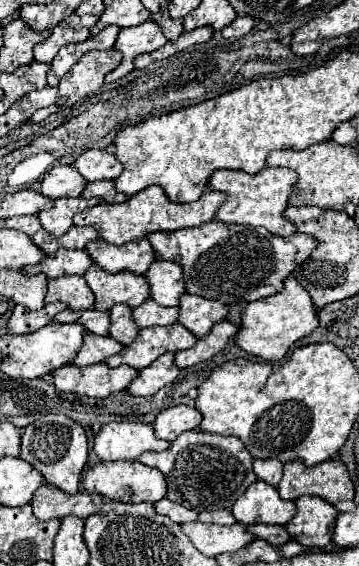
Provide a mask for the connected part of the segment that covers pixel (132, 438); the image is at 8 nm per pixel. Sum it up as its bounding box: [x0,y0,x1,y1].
[93,421,167,461]

